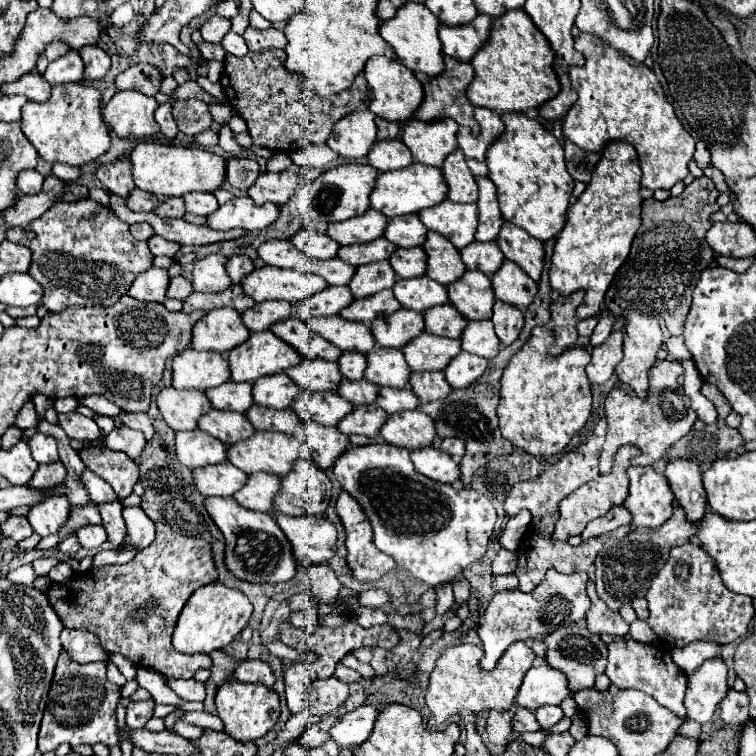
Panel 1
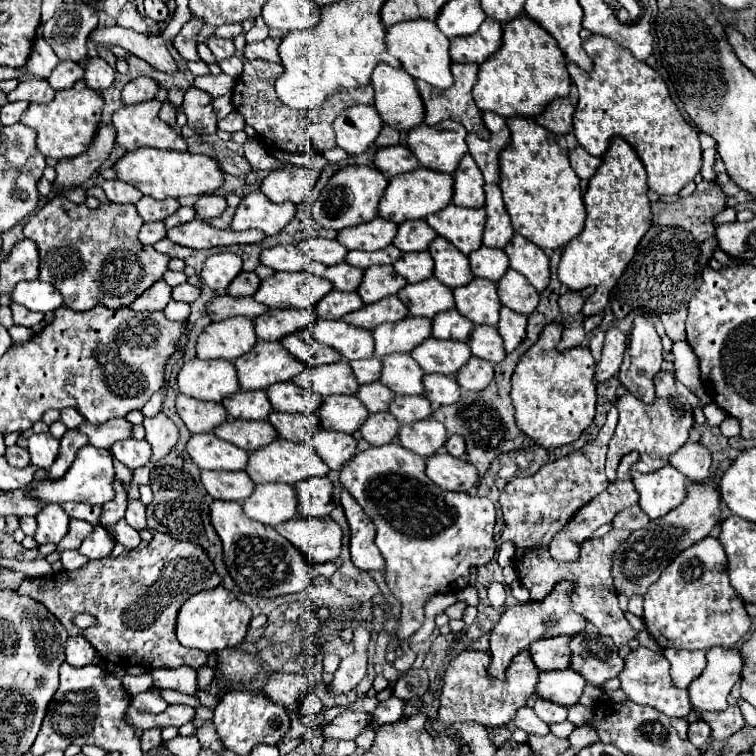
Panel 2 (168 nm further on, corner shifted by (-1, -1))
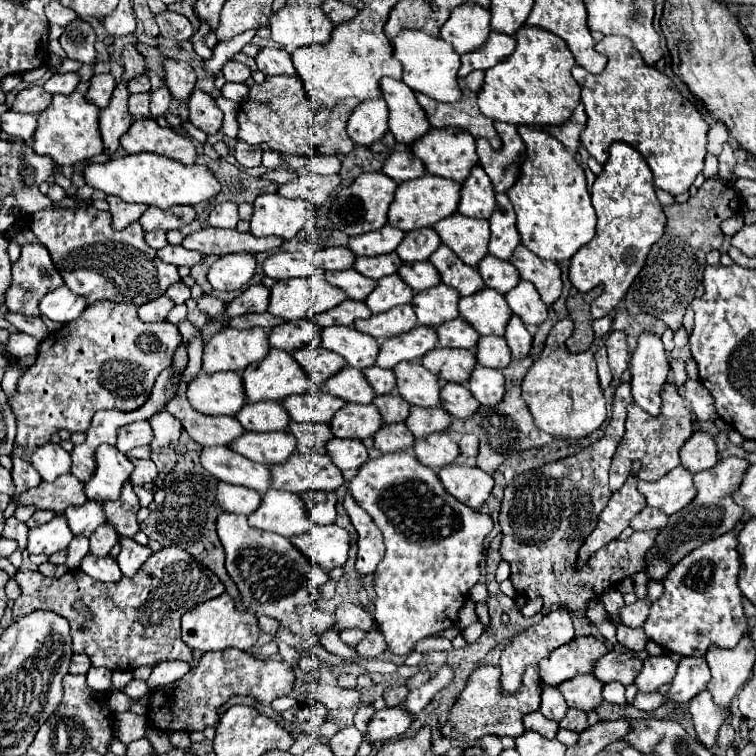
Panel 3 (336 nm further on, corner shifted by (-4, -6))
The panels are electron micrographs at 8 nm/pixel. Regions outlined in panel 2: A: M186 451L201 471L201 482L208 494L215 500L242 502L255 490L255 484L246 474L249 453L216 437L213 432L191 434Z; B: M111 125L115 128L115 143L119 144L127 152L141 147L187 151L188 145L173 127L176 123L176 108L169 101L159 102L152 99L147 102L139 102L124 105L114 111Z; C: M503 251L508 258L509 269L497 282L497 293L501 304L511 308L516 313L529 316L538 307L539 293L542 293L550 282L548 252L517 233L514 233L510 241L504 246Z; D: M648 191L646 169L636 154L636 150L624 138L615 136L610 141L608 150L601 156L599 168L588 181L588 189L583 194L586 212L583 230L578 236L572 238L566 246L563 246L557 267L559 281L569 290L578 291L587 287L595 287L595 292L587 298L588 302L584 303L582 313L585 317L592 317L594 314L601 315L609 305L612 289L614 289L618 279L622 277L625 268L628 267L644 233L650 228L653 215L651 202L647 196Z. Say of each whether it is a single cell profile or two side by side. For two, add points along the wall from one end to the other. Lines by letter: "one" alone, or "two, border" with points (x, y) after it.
A: two, border (244, 470), (203, 469), (201, 471)
B: two, border (163, 103), (159, 109), (158, 116), (172, 127)
C: two, border (509, 268), (512, 267), (517, 270), (538, 293)
D: one

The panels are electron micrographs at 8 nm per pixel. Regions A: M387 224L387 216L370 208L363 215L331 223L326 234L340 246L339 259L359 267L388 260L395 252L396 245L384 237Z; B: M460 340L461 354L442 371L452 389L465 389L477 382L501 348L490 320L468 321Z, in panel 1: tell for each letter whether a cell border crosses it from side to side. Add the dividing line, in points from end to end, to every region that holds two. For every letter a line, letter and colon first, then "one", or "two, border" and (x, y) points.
A: two, border (383, 236), (374, 238), (369, 242), (340, 246)
B: two, border (462, 350), (472, 352), (488, 360)

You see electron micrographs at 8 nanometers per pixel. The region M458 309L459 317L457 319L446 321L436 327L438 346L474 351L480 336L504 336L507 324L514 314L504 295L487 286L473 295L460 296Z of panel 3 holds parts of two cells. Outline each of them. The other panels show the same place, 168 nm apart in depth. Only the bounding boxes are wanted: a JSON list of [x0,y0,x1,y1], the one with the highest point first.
[[458,286,514,336],[436,316,480,350]]

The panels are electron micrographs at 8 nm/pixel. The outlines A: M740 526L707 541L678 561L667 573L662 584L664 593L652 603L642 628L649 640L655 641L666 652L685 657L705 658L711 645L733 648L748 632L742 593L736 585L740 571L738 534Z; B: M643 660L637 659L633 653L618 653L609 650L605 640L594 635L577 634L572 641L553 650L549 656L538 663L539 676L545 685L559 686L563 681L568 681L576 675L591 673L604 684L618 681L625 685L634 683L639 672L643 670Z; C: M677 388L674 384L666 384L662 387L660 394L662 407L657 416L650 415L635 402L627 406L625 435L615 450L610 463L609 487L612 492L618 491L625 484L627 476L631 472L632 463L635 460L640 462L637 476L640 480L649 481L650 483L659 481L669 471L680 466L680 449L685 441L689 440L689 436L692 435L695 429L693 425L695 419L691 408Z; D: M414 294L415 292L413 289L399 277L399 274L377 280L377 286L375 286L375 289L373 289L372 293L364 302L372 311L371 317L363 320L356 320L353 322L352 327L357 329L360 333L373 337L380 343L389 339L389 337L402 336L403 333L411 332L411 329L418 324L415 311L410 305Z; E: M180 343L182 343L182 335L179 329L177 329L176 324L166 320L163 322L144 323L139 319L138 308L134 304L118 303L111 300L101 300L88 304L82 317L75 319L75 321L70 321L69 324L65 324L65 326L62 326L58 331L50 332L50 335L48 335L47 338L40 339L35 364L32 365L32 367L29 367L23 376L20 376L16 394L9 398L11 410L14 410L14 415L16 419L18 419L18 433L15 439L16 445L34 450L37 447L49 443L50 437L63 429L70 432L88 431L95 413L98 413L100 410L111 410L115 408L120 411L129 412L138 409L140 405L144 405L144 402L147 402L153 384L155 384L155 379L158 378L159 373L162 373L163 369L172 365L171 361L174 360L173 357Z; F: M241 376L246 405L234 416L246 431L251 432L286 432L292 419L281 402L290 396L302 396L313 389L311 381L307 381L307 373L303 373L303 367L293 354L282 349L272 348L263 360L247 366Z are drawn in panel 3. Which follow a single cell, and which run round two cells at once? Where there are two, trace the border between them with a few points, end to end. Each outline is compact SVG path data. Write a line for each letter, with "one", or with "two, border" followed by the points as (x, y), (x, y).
A: one
B: two, border (609, 650), (594, 666), (592, 674)
C: one
D: two, border (409, 303), (399, 304), (388, 311), (372, 314)
E: one
F: two, border (280, 403), (275, 400), (262, 400), (257, 403), (246, 404)

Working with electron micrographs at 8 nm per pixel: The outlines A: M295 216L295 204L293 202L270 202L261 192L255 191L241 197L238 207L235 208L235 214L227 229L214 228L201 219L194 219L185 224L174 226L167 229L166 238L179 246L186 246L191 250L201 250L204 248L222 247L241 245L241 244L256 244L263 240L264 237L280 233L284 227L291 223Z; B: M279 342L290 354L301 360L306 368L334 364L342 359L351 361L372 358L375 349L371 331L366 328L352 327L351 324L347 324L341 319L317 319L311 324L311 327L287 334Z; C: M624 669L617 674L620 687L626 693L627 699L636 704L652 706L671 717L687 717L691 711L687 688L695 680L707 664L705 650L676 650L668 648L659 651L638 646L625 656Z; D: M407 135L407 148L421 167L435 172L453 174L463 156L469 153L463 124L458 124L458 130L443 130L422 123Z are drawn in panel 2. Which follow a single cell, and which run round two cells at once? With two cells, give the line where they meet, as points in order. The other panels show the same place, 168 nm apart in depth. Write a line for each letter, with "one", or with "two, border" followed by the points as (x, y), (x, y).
A: two, border (229, 228), (234, 230), (259, 229), (265, 236)
B: two, border (311, 327), (312, 334), (319, 341), (333, 347), (343, 358)
C: two, border (662, 650), (663, 656), (668, 661), (668, 673), (673, 683), (686, 689)
D: one

